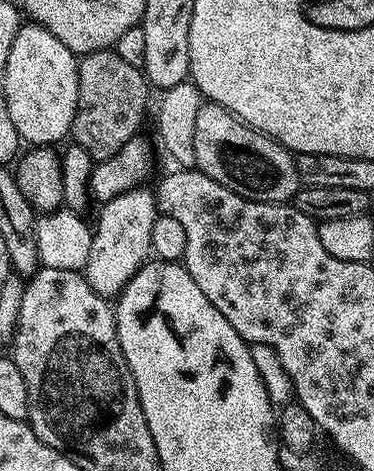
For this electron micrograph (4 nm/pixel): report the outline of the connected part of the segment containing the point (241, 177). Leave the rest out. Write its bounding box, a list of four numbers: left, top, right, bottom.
[194,102,302,204]

